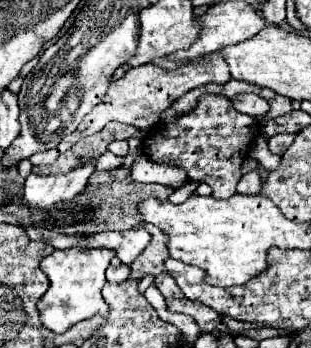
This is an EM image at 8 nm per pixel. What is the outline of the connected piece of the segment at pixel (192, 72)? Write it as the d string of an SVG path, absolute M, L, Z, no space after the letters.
M221 52L211 54L213 56L213 64L209 64L209 68L205 68L205 64L185 64L185 68L177 68L177 72L165 72L163 68L157 68L155 64L143 64L141 68L131 68L123 78L113 80L109 84L107 94L103 96L103 100L83 118L83 122L79 124L79 128L65 136L57 148L47 150L47 152L37 152L33 154L29 160L37 166L37 164L53 164L63 152L67 152L79 138L85 138L89 134L99 132L101 128L107 126L107 122L121 122L121 124L131 124L139 130L149 130L159 122L159 116L165 108L169 108L177 98L181 98L183 94L187 94L193 88L205 86L205 84L227 84L231 80L229 76L229 68L225 68L225 60L221 60Z

